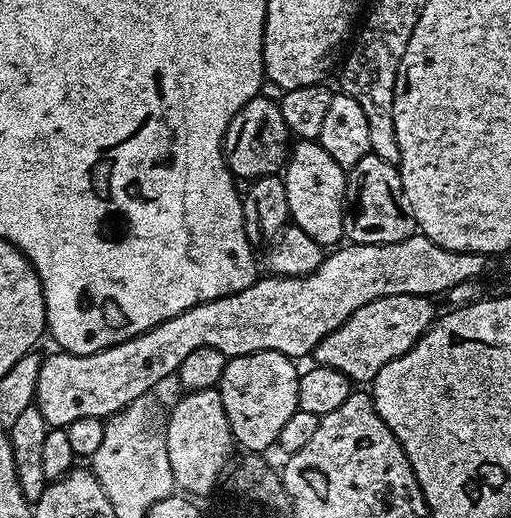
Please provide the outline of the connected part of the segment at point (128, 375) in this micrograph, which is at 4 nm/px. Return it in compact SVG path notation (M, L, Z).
M419 233L411 235L409 239L403 239L397 243L390 245L362 245L361 243L348 243L340 245L331 253L325 254L324 260L318 265L318 269L314 269L314 273L303 275L302 277L286 277L285 275L269 274L268 279L264 277L257 278L255 283L250 284L246 289L242 289L233 295L221 295L218 299L211 299L205 303L194 305L190 309L186 309L182 313L178 313L174 317L170 317L166 321L162 321L157 327L152 327L148 331L143 331L140 335L136 335L132 339L122 341L113 347L102 349L98 353L90 353L89 355L71 355L68 351L57 350L56 355L52 355L49 359L45 358L41 362L38 369L38 385L36 386L36 402L35 406L40 410L40 415L46 417L49 427L62 427L67 429L70 421L79 421L82 417L98 417L106 420L109 416L113 416L128 407L134 400L143 395L155 392L156 386L163 379L168 379L184 362L189 362L192 359L194 349L202 349L209 347L210 349L218 349L218 353L222 353L226 357L235 357L237 355L249 355L250 353L258 353L259 351L273 351L274 353L282 353L287 355L293 361L300 361L303 355L311 356L315 347L327 334L334 332L346 321L352 313L361 309L362 306L376 301L382 297L391 297L394 294L416 294L429 297L437 297L443 291L452 291L455 287L460 287L463 283L468 283L471 279L476 279L488 267L489 260L482 255L474 253L462 253L461 251L451 251L450 249L442 249L442 245L434 245L434 241L430 241L425 235Z

